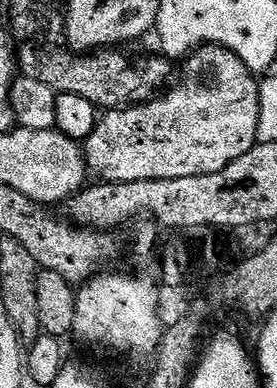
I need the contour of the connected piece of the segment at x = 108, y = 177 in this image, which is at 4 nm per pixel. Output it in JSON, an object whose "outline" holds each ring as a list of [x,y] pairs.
{"outline":[[[208,45],[196,47],[182,64],[183,76],[176,78],[165,93],[149,103],[138,103],[120,111],[109,111],[98,116],[95,128],[85,136],[83,157],[92,176],[104,183],[132,183],[146,179],[173,177],[201,177],[221,173],[225,165],[233,165],[237,157],[245,157],[259,138],[259,86],[256,72],[250,71],[233,53],[224,47]]]}

